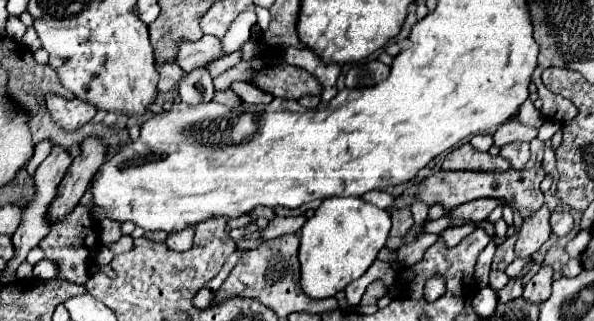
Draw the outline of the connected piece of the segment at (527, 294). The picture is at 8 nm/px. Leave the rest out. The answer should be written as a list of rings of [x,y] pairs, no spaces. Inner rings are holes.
[[[541,267],[537,271],[535,277],[531,277],[523,289],[523,299],[527,299],[529,303],[543,303],[547,301],[547,297],[551,295],[551,277],[553,277],[553,269],[551,267]]]

